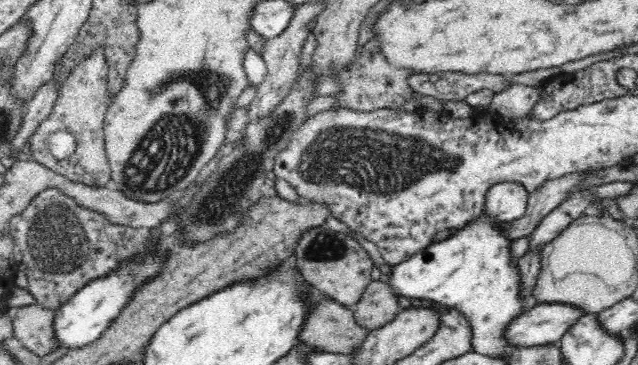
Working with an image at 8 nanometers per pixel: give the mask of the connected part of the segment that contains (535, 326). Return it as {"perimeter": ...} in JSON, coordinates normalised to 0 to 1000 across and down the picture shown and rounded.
{"perimeter":[[[870,827],[840,830],[824,860],[803,877],[793,923],[799,945],[842,945],[876,937],[906,874],[918,866],[906,836]]]}

